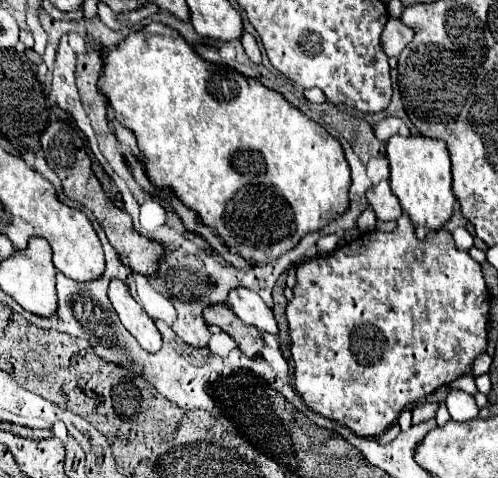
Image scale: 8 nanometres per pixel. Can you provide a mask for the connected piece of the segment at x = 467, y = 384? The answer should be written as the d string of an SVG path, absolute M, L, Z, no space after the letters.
M463 376L458 378L450 384L450 387L462 390L470 395L475 395L478 391L475 380L472 376Z

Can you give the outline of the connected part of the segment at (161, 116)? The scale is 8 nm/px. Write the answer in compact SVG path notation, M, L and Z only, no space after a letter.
M150 22L142 30L132 32L114 50L108 50L104 54L104 64L102 64L102 72L100 72L100 80L98 80L98 90L108 100L108 106L114 110L116 120L122 126L126 126L126 128L130 128L134 132L134 136L138 140L138 146L142 150L142 156L144 156L144 172L146 172L148 180L158 190L170 190L184 206L198 212L200 220L206 226L214 228L218 232L218 236L224 240L224 244L230 250L236 250L246 260L256 260L256 262L262 262L262 264L274 262L278 256L292 250L300 242L300 238L304 234L314 232L314 230L322 230L328 222L342 216L346 212L346 208L348 208L350 168L346 164L342 146L340 146L340 142L336 138L332 138L320 124L316 124L306 114L302 114L296 106L292 106L282 94L262 86L258 80L246 78L246 76L238 74L232 68L222 68L218 64L210 64L210 62L202 60L184 42L184 38L176 30L172 30L172 28L168 28L168 26L160 24L160 22Z

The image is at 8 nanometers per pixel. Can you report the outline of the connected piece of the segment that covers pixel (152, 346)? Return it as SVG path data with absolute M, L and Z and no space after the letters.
M118 278L110 282L108 288L110 302L120 316L120 322L126 330L140 342L140 346L148 352L158 352L162 346L162 336L154 324L154 320L144 312L144 308L130 296L126 284Z

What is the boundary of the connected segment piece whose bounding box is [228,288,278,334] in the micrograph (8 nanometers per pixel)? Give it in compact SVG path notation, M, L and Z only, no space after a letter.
M234 288L228 296L228 306L244 324L256 326L260 328L260 332L278 334L278 324L272 310L264 304L264 300L254 290Z

